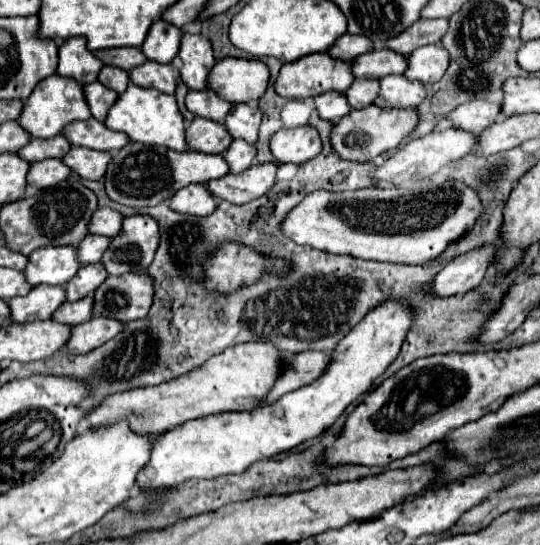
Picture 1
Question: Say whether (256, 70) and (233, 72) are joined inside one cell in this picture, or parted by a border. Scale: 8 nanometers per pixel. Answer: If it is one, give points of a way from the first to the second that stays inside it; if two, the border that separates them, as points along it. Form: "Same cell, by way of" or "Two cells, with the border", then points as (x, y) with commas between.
Same cell, by way of (245, 78)

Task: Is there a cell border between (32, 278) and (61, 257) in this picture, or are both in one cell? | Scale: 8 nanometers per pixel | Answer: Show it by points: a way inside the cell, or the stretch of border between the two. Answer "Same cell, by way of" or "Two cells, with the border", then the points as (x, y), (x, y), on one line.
Same cell, by way of (48, 275), (71, 271)

